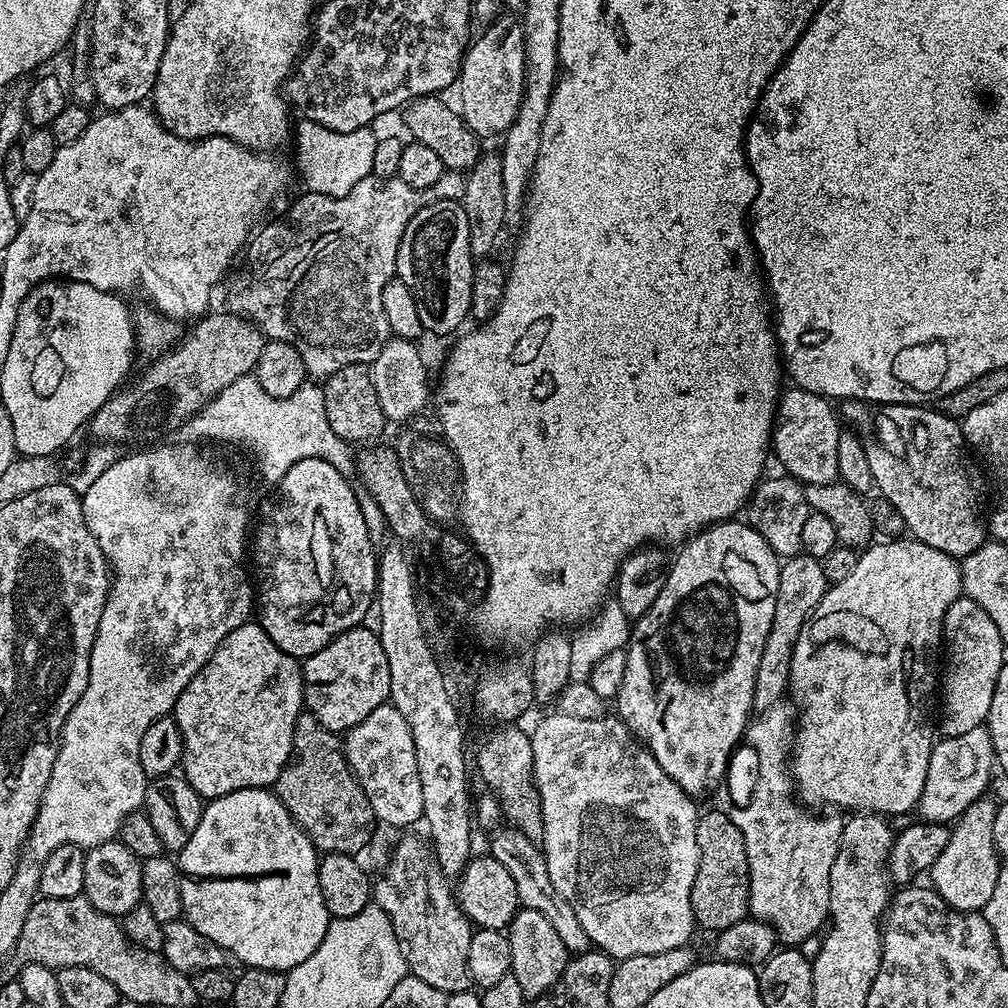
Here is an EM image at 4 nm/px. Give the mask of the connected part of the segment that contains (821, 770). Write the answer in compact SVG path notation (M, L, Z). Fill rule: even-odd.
M907 538L908 540L892 540L889 544L873 543L871 546L865 547L863 551L857 555L854 570L847 578L842 578L842 582L831 585L827 594L822 598L822 602L816 607L812 617L806 622L806 626L802 630L802 634L798 638L798 642L794 646L794 658L790 662L790 678L788 686L790 689L790 700L798 709L798 723L796 726L796 734L794 737L794 747L790 757L790 771L792 774L792 782L796 790L796 795L801 804L812 810L820 810L823 804L833 804L833 809L844 810L840 808L849 808L848 812L852 814L859 813L875 813L883 814L885 817L900 816L903 812L908 812L917 807L920 803L920 795L922 794L922 786L926 782L926 766L930 766L930 754L932 753L932 745L934 743L934 735L932 736L932 728L934 732L934 724L928 721L928 699L932 696L932 687L938 684L938 665L942 660L942 637L944 635L944 619L946 618L946 610L950 610L950 606L962 594L962 578L960 577L960 566L957 557L950 554L942 554L942 550L934 550L934 546L926 546L915 538Z

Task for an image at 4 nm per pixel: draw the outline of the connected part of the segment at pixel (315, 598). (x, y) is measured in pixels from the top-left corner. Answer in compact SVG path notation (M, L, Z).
M316 457L299 461L296 465L290 467L290 470L286 471L285 476L278 483L278 487L275 489L277 491L276 501L273 502L272 509L265 514L260 529L257 532L255 529L254 532L254 544L256 540L254 580L258 585L258 622L283 652L297 658L303 658L322 650L322 646L326 646L338 634L360 626L366 615L366 610L369 610L377 599L378 552L373 547L367 533L365 519L362 518L362 511L359 509L357 489L352 489L348 484L350 484L349 477L340 474L329 462L319 460Z

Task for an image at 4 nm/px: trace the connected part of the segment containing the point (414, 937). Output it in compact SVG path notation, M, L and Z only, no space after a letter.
M404 834L392 848L384 873L374 880L374 903L389 916L409 973L443 992L470 988L468 954L474 925L467 919L442 874L435 851L423 835Z

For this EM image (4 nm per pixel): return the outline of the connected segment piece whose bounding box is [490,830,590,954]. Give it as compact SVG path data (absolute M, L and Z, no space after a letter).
M496 830L491 833L490 854L495 860L502 862L502 866L506 866L510 878L514 878L514 886L518 890L521 905L530 910L538 910L538 914L544 915L550 921L550 926L554 926L558 938L562 938L562 946L566 946L569 953L579 954L589 951L590 941L586 930L582 930L582 922L578 922L578 916L574 914L574 910L570 910L570 902L566 902L560 897L558 890L554 890L554 882L550 882L550 874L544 865L543 851L533 839L522 832L500 831Z

